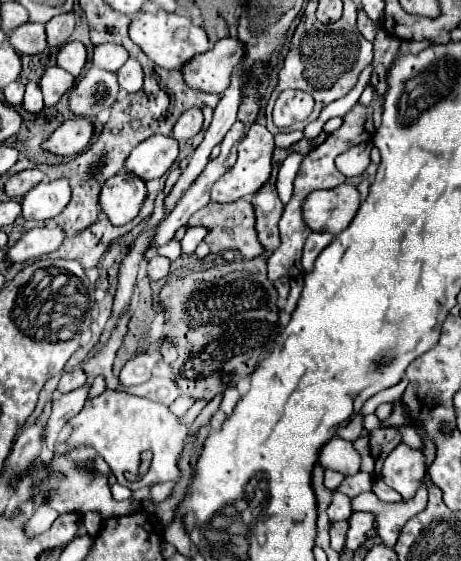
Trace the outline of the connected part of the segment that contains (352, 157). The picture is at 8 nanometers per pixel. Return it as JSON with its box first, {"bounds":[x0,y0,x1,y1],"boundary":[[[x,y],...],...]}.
{"bounds":[337,143,371,177],"boundary":[[[361,143],[361,145],[355,145],[351,147],[349,151],[341,153],[337,157],[337,169],[345,175],[345,177],[357,177],[361,175],[367,165],[371,163],[369,161],[369,151],[371,151],[371,143]]]}

